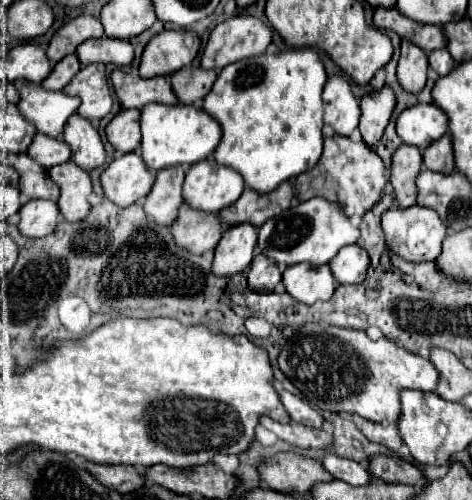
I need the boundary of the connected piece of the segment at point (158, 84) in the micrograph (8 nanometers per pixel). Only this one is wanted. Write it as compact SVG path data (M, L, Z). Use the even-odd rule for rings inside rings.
M114 70L110 74L114 92L122 104L122 108L144 108L150 102L158 104L178 104L170 80L166 76L156 78L140 78L136 74L126 74L122 70Z

